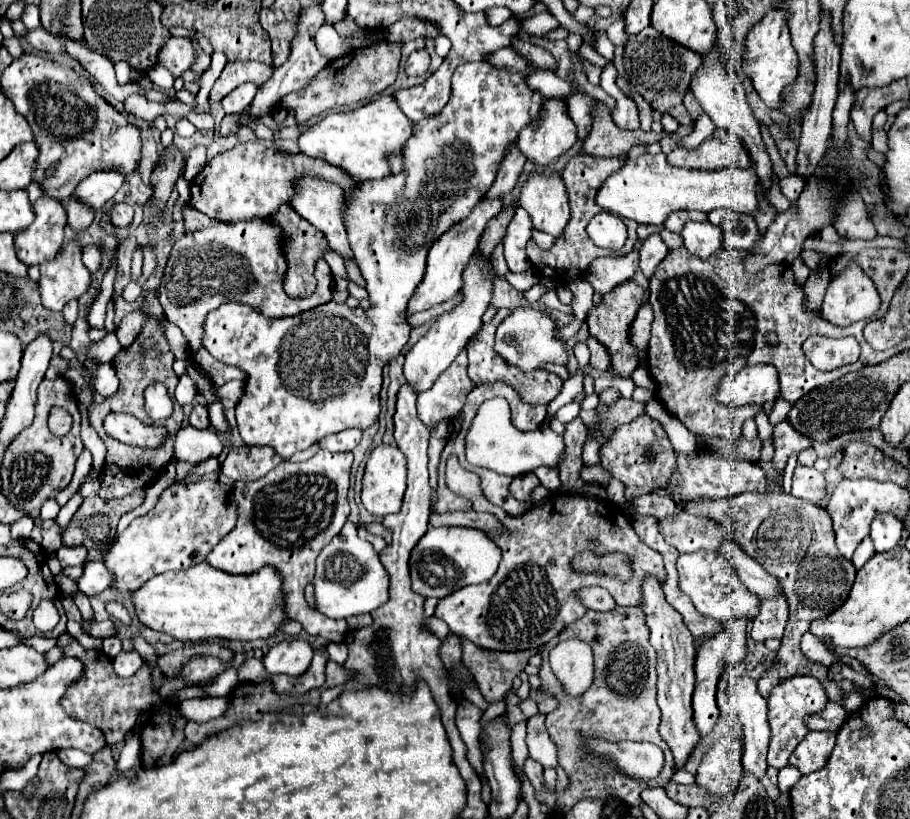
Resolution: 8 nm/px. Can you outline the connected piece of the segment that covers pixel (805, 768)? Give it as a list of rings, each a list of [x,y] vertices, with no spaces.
[[[808,732],[790,754],[788,764],[796,766],[802,774],[822,770],[828,762],[828,752],[832,752],[832,740],[836,740],[836,732]]]

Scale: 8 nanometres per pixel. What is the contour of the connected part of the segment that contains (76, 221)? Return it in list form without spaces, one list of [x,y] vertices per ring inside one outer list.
[[[70,198],[66,202],[66,212],[68,212],[68,226],[74,230],[74,232],[84,232],[88,230],[88,226],[92,224],[94,220],[94,210],[88,208],[86,204],[78,202],[76,198]]]

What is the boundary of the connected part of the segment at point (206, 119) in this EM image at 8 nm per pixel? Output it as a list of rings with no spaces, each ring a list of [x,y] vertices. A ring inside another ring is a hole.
[[[188,114],[188,120],[198,128],[198,130],[214,130],[214,118],[210,114]]]

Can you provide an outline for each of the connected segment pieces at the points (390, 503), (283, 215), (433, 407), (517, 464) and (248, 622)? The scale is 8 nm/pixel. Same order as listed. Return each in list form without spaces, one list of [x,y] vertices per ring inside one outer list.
[[[378,446],[372,450],[362,478],[362,504],[374,516],[394,514],[402,506],[406,490],[406,464],[398,448]]]
[[[282,204],[272,220],[276,220],[282,226],[282,230],[284,230],[282,250],[284,250],[284,258],[286,258],[286,264],[288,264],[288,268],[286,268],[286,280],[284,280],[284,292],[288,296],[292,296],[292,298],[306,298],[306,296],[310,296],[316,290],[316,278],[314,278],[316,262],[320,258],[324,258],[324,252],[330,250],[330,246],[328,246],[324,234],[320,230],[316,230],[300,214],[296,214],[290,208],[290,204]]]
[[[466,348],[456,356],[456,360],[450,364],[450,368],[436,380],[436,384],[418,396],[418,418],[428,426],[428,430],[434,430],[438,422],[450,420],[454,422],[460,418],[462,408],[466,404],[466,396],[472,392],[474,384],[468,380],[466,374]]]
[[[504,398],[486,400],[478,410],[476,420],[472,422],[470,432],[466,434],[466,460],[472,466],[488,468],[506,476],[522,476],[526,472],[536,470],[538,466],[558,466],[562,450],[564,440],[550,428],[538,428],[534,432],[516,430],[510,424],[510,414],[506,412]]]
[[[200,562],[188,570],[180,570],[180,572],[164,572],[164,574],[158,574],[154,578],[150,578],[144,586],[140,586],[138,590],[132,592],[132,604],[134,604],[134,610],[136,610],[136,616],[140,620],[142,626],[146,628],[152,628],[156,632],[164,632],[176,640],[182,640],[182,642],[202,642],[202,640],[214,640],[214,638],[220,638],[220,640],[260,640],[260,638],[268,638],[272,634],[278,632],[280,624],[286,622],[288,618],[284,616],[284,610],[282,610],[282,604],[280,604],[280,578],[276,576],[276,568],[262,568],[260,572],[256,572],[256,576],[228,576],[226,572],[216,572],[214,568],[208,568],[206,562]]]

